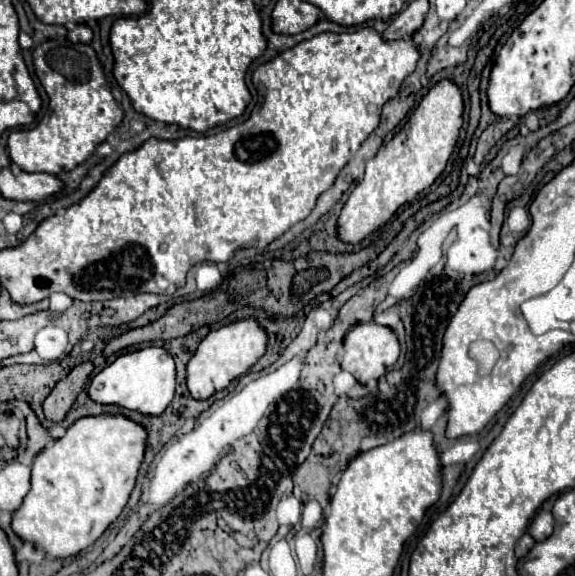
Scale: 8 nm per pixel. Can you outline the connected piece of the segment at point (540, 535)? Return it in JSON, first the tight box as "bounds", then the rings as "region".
{"bounds":[529,510,555,542],"region":[[[539,510],[539,512],[535,514],[531,526],[529,526],[529,534],[531,534],[537,542],[541,542],[541,540],[545,540],[547,536],[551,536],[553,526],[555,526],[553,514],[547,512],[547,510]]]}

